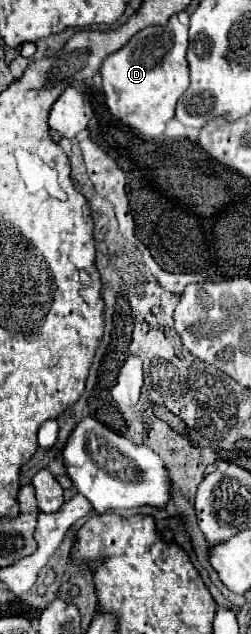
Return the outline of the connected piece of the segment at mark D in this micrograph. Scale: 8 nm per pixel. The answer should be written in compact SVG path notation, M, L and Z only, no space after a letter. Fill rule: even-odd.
M172 16L166 26L148 26L140 30L124 48L110 54L100 68L108 110L142 136L160 138L164 122L174 116L176 102L190 84L186 48L188 26L180 24L178 16ZM158 52L164 54L158 56Z

